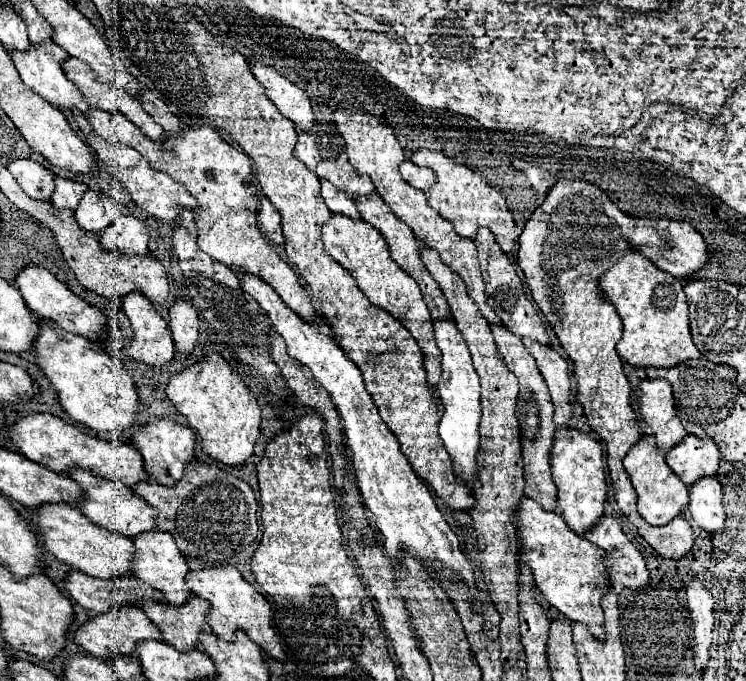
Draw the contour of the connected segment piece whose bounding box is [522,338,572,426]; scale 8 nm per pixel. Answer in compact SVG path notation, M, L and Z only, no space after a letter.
M522 338L528 352L536 358L540 374L546 380L550 390L550 400L554 404L554 422L556 426L564 426L572 418L570 404L570 372L568 362L550 346L544 346L532 338Z

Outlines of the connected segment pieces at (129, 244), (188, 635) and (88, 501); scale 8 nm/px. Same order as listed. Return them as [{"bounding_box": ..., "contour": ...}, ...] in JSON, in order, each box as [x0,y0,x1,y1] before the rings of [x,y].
[{"bounding_box":[100,216,148,254],"contour":[[[120,216],[102,232],[100,244],[106,250],[148,254],[148,228],[134,216]]]},{"bounding_box":[140,596,210,652],"contour":[[[192,596],[184,606],[170,606],[158,602],[140,602],[146,616],[162,630],[164,640],[180,652],[194,650],[200,634],[210,634],[206,616],[210,604],[198,596]]]},{"bounding_box":[68,470,158,538],"contour":[[[72,470],[72,472],[68,472],[68,476],[72,480],[76,480],[84,490],[84,498],[80,502],[76,502],[76,508],[84,516],[88,516],[90,522],[94,522],[96,526],[104,526],[104,528],[118,532],[122,536],[128,536],[128,538],[134,538],[136,534],[142,534],[142,532],[148,532],[154,528],[158,510],[148,506],[140,496],[136,496],[132,488],[106,480],[106,478],[100,478],[100,476],[94,476],[86,470]]]}]

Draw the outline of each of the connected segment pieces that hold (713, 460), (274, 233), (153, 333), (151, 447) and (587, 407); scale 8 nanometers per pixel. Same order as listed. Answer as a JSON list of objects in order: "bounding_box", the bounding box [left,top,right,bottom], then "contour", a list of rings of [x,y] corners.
[{"bounding_box":[666,434,720,486],"contour":[[[686,434],[684,440],[666,454],[666,464],[686,486],[692,486],[702,476],[714,476],[718,462],[720,450],[716,450],[716,444],[710,438],[698,438],[694,434]]]},{"bounding_box":[258,198,284,244],"contour":[[[262,198],[258,216],[260,216],[260,224],[262,224],[262,230],[264,230],[266,238],[274,244],[284,244],[282,226],[280,226],[280,212],[272,206],[272,202],[268,198]]]},{"bounding_box":[124,292,174,366],"contour":[[[130,292],[124,296],[124,312],[134,330],[134,340],[130,342],[132,358],[148,366],[170,362],[174,358],[174,340],[158,308],[142,292]]]},{"bounding_box":[132,418,196,486],"contour":[[[152,418],[150,424],[140,426],[140,430],[136,432],[136,436],[132,440],[132,446],[142,452],[146,472],[150,474],[150,478],[154,482],[158,482],[162,486],[174,486],[182,478],[186,466],[196,460],[194,442],[196,442],[196,436],[190,428],[180,426],[168,418]]]},{"bounding_box":[518,180,708,560],"contour":[[[560,180],[526,222],[518,244],[518,266],[524,272],[532,298],[576,366],[576,400],[582,404],[590,428],[598,432],[606,444],[606,462],[620,510],[660,556],[672,560],[686,556],[694,546],[690,524],[680,516],[660,528],[640,520],[636,492],[622,466],[622,458],[640,440],[640,426],[630,406],[630,382],[614,360],[618,356],[614,346],[622,338],[622,322],[616,308],[598,294],[598,278],[610,270],[628,248],[638,250],[660,270],[676,278],[692,276],[708,262],[708,246],[702,234],[694,230],[694,226],[688,226],[688,222],[628,216],[598,186],[584,180]]]}]

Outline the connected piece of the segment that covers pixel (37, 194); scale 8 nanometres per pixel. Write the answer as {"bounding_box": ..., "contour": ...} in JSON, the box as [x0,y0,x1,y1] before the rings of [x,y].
{"bounding_box":[8,160,54,200],"contour":[[[14,160],[8,164],[10,174],[20,188],[34,200],[50,200],[54,190],[54,174],[34,160]]]}

